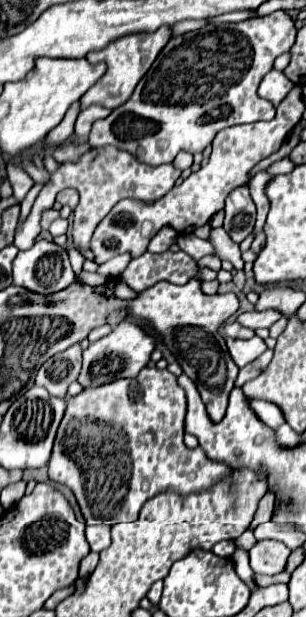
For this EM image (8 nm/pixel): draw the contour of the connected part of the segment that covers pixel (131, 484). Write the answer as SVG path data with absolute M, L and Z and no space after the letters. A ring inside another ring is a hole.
M145 367L135 379L119 379L99 389L83 389L67 401L65 417L59 425L53 453L49 459L49 479L69 487L79 503L87 525L115 525L135 521L143 503L161 491L175 491L181 495L213 487L231 469L223 463L209 461L203 449L187 449L184 443L187 399L177 379L167 369ZM75 421L101 421L117 429L103 429L103 425L75 425Z

